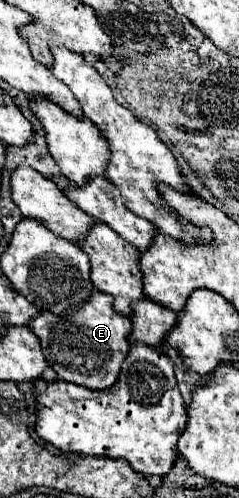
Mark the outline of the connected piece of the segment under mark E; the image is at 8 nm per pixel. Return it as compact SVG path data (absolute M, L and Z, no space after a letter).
M93 293L91 299L85 301L83 305L79 305L71 315L55 317L49 311L41 311L37 319L31 319L29 329L39 337L41 347L43 347L43 355L59 379L89 387L89 389L109 389L119 379L121 363L125 361L125 357L129 353L129 341L127 339L131 335L131 319L119 315L113 309L113 301L115 299L111 299L111 295Z

